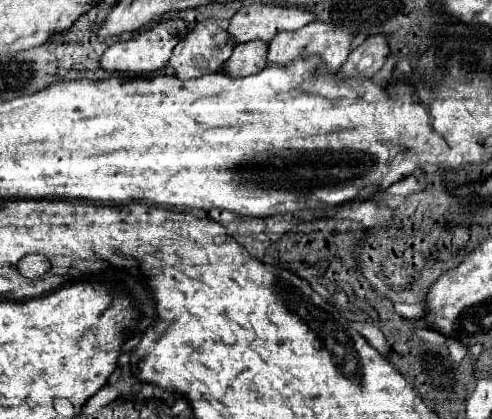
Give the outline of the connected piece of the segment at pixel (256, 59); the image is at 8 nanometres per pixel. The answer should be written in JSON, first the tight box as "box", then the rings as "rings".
{"box":[220,40,268,78],"rings":[[[250,40],[240,42],[232,54],[232,58],[220,68],[222,72],[240,78],[250,76],[266,68],[266,56],[268,56],[268,44],[262,40]]]}

